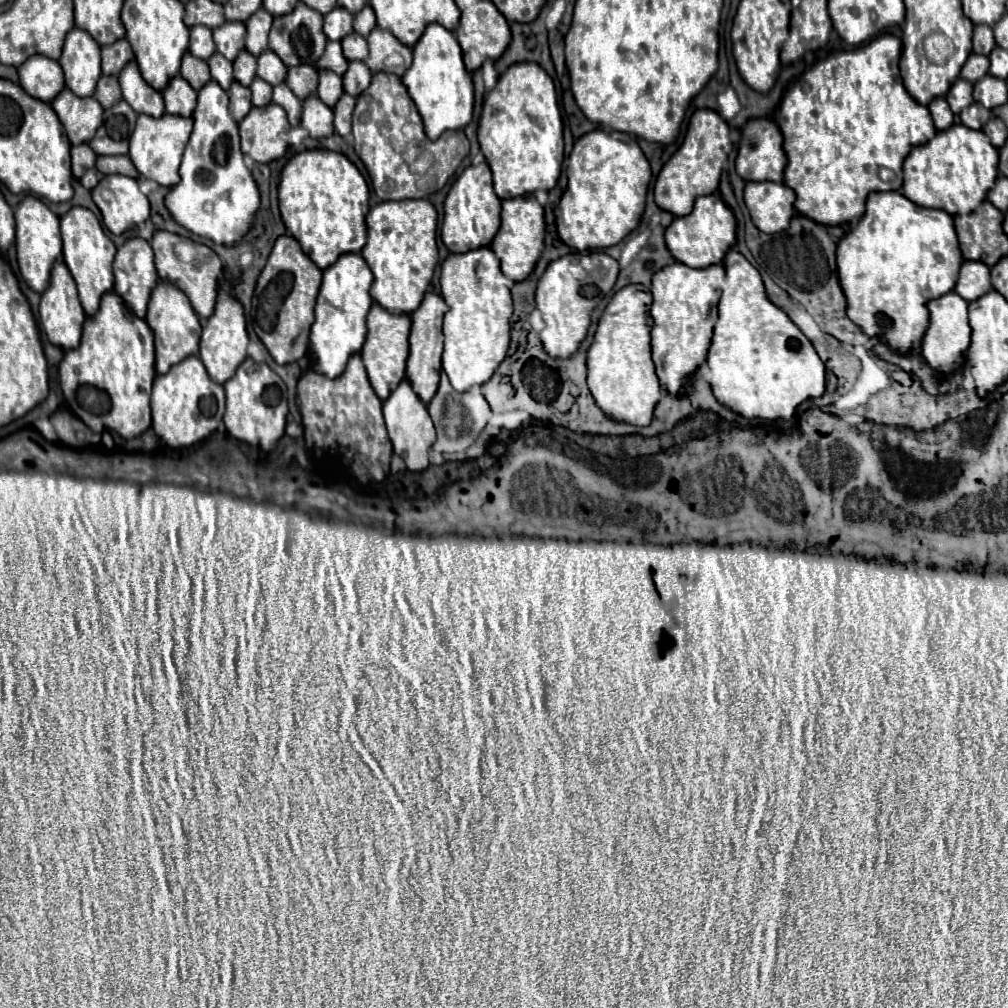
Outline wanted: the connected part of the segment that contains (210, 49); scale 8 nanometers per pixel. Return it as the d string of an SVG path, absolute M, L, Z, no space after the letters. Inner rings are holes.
M196 25L190 29L190 53L202 61L208 61L212 53L216 51L216 45L212 41L212 31L204 25Z

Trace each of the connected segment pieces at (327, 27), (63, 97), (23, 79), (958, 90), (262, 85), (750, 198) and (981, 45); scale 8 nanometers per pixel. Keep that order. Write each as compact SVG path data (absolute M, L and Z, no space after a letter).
M336 7L334 11L330 11L326 17L324 17L324 33L330 41L342 41L346 35L352 33L352 15L342 9L342 7Z
M64 89L50 105L58 113L58 119L62 121L72 145L88 143L102 125L104 109L94 97L82 99L70 93L70 89Z
M30 57L18 67L20 87L32 97L50 103L64 89L62 67L48 57Z
M958 79L958 81L952 85L952 89L948 91L946 101L948 101L950 109L958 115L962 109L966 109L966 107L970 107L970 105L974 103L974 99L972 99L972 85L970 85L968 81Z
M256 77L250 85L250 91L252 91L252 105L262 107L262 105L272 103L272 85L270 83Z
M746 183L744 189L752 223L768 235L788 229L794 215L794 199L794 191L784 183Z
M976 25L974 27L974 53L978 55L990 55L994 49L994 33L988 25Z

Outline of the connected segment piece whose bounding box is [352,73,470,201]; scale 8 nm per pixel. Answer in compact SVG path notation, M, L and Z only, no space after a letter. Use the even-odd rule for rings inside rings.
M376 73L372 77L370 87L358 97L352 117L356 139L354 149L382 201L426 199L430 193L440 191L470 149L464 131L446 131L440 139L430 141L402 79L392 73Z

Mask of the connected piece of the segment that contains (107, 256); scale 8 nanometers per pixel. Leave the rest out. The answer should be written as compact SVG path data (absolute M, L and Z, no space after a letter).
M72 207L64 217L60 217L60 231L62 231L62 241L64 241L64 263L78 285L80 303L86 315L94 317L100 305L100 297L112 291L114 287L112 261L116 255L116 247L104 233L96 215L86 207Z

